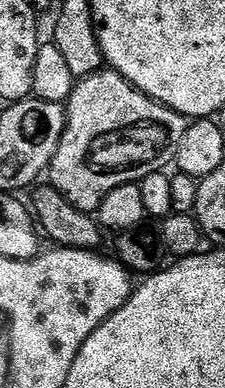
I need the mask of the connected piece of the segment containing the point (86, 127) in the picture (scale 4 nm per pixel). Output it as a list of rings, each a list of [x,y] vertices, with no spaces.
[[[100,70],[92,76],[82,77],[71,91],[71,97],[65,107],[67,125],[55,156],[51,159],[49,184],[70,204],[77,206],[77,210],[88,214],[98,213],[109,190],[117,190],[117,186],[133,184],[144,180],[149,174],[164,171],[168,167],[166,164],[170,165],[174,161],[177,146],[181,146],[181,138],[185,138],[189,123],[188,117],[177,114],[161,102],[149,98],[121,74],[110,70]]]

